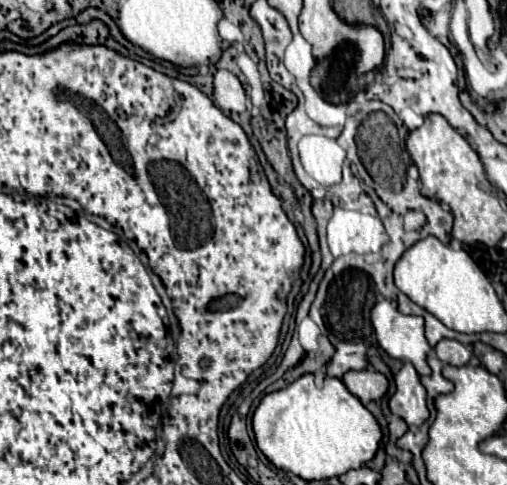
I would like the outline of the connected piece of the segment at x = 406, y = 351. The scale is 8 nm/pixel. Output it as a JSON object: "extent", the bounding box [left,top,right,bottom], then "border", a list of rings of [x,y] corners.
{"extent":[372,301,430,375],"border":[[[380,301],[372,309],[372,325],[378,337],[380,347],[394,359],[410,361],[418,375],[430,375],[430,367],[426,363],[426,353],[430,351],[430,345],[424,337],[424,319],[416,315],[404,315],[398,311],[398,307],[392,301]]]}

